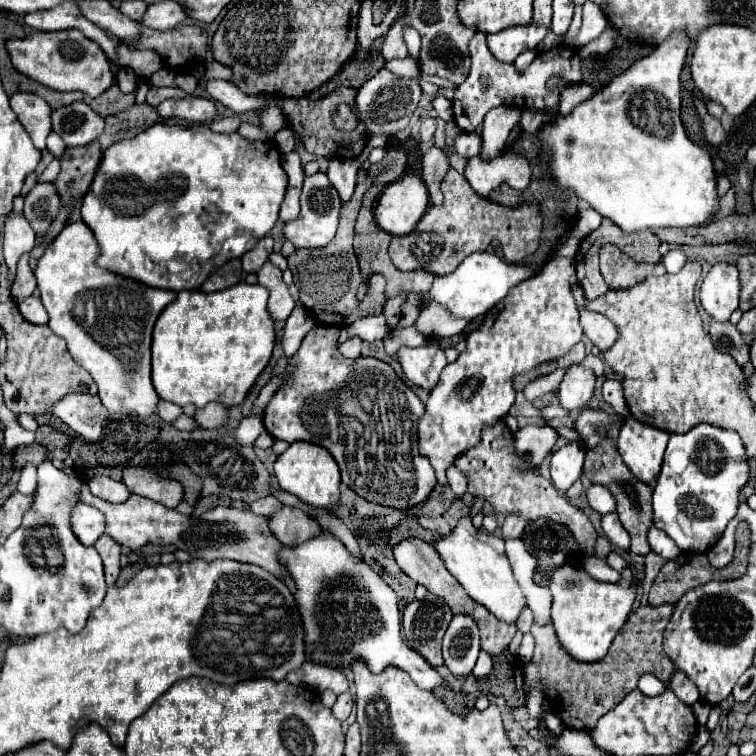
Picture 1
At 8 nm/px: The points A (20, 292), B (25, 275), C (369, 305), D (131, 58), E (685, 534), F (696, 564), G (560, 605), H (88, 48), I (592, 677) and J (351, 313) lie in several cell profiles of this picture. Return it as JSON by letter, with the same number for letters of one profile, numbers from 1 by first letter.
{"A":1,"B":1,"C":2,"D":3,"E":4,"F":5,"G":6,"H":7,"I":8,"J":2}

